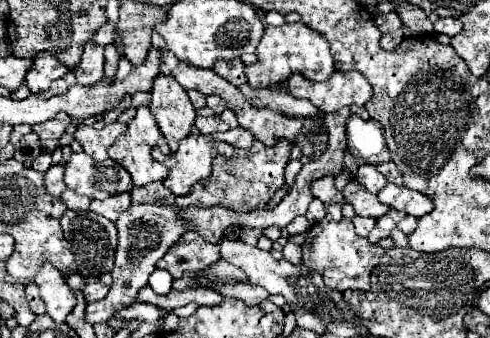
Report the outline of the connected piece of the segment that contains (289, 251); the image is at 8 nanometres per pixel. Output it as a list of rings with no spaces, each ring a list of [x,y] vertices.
[[[288,241],[288,243],[284,245],[282,253],[284,253],[284,259],[288,259],[290,263],[302,263],[302,251],[300,251],[300,245]]]

